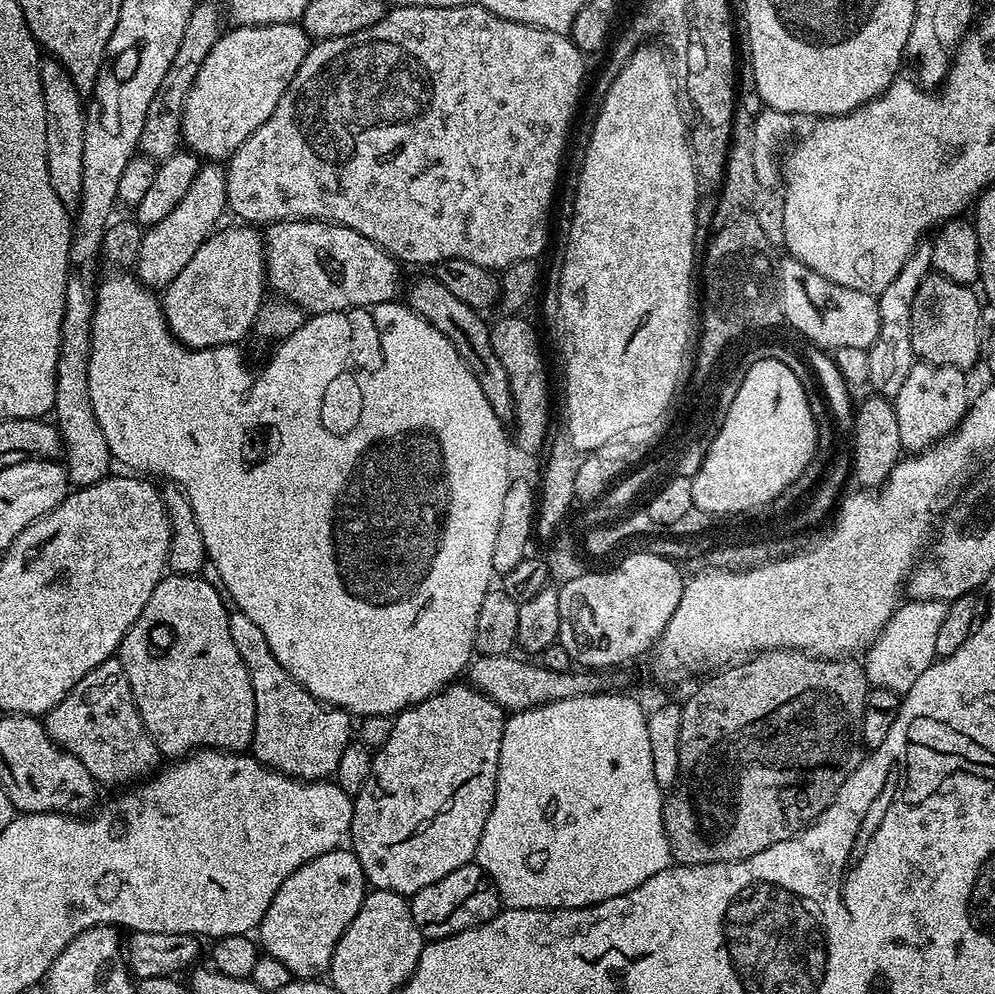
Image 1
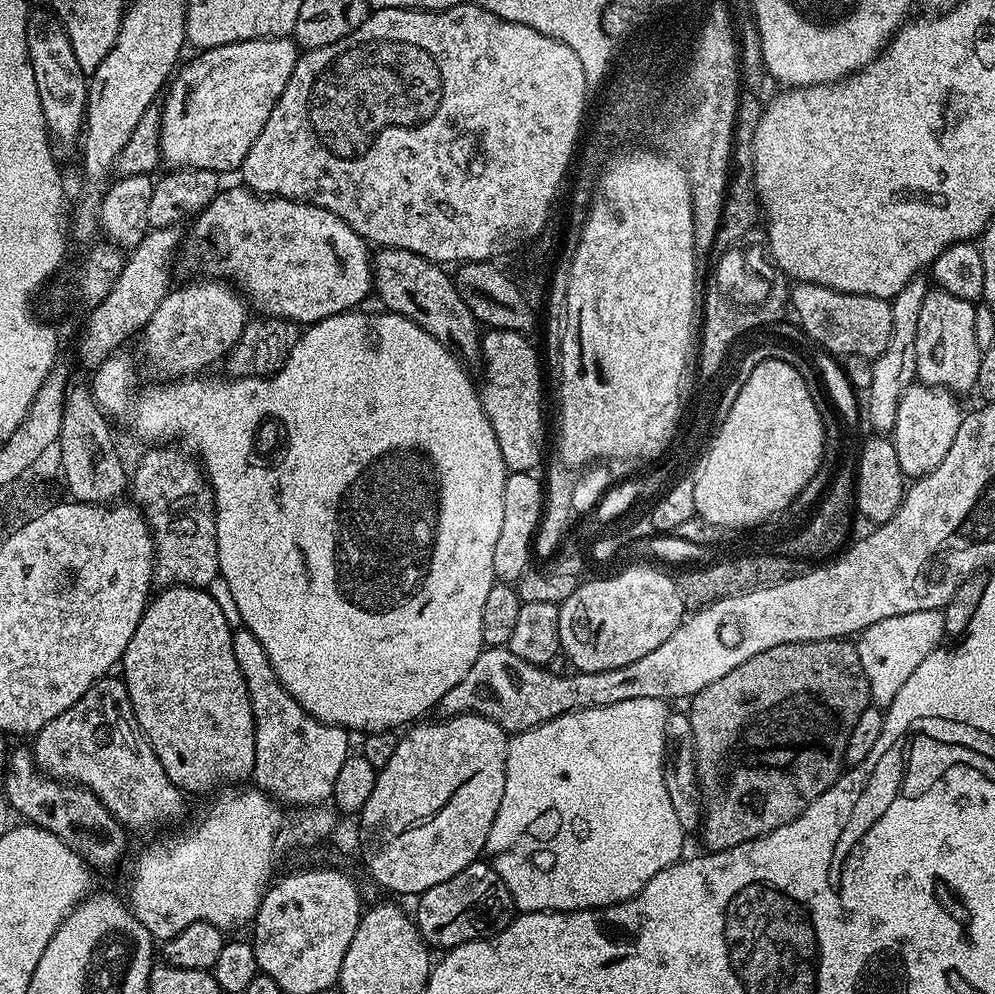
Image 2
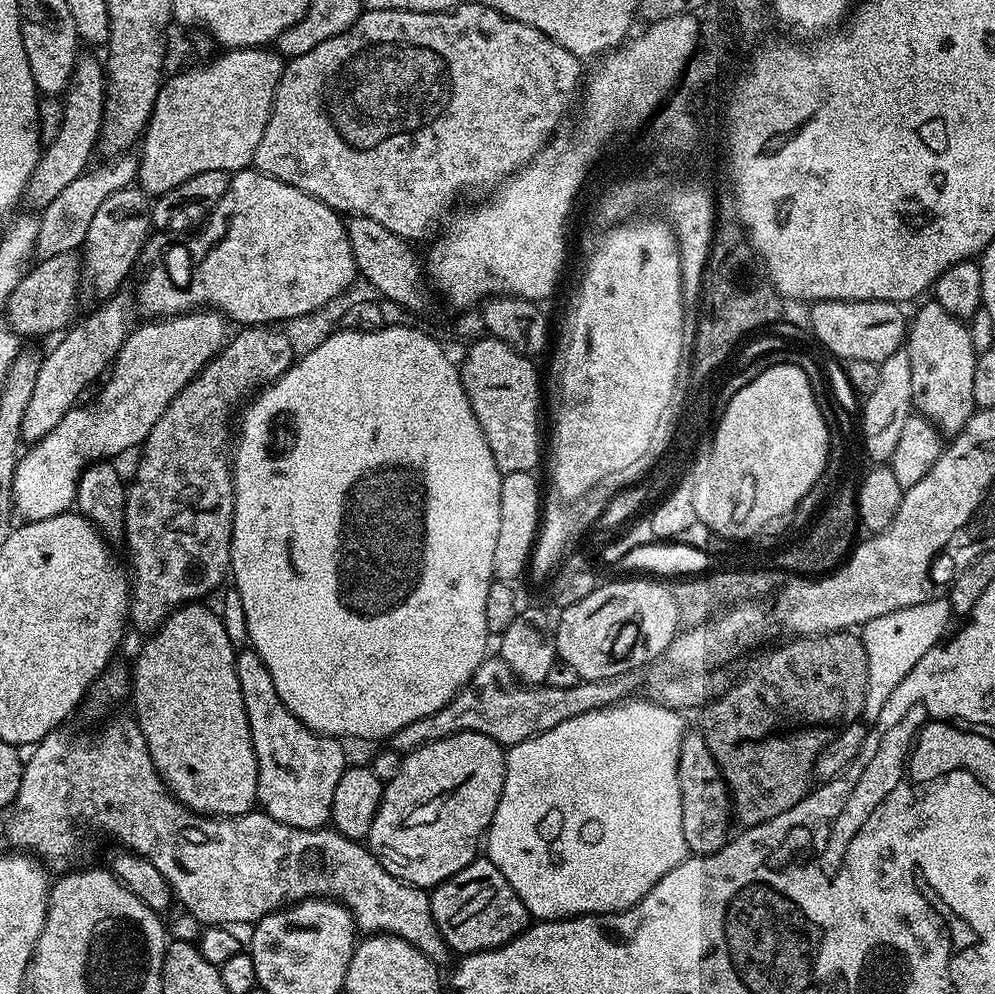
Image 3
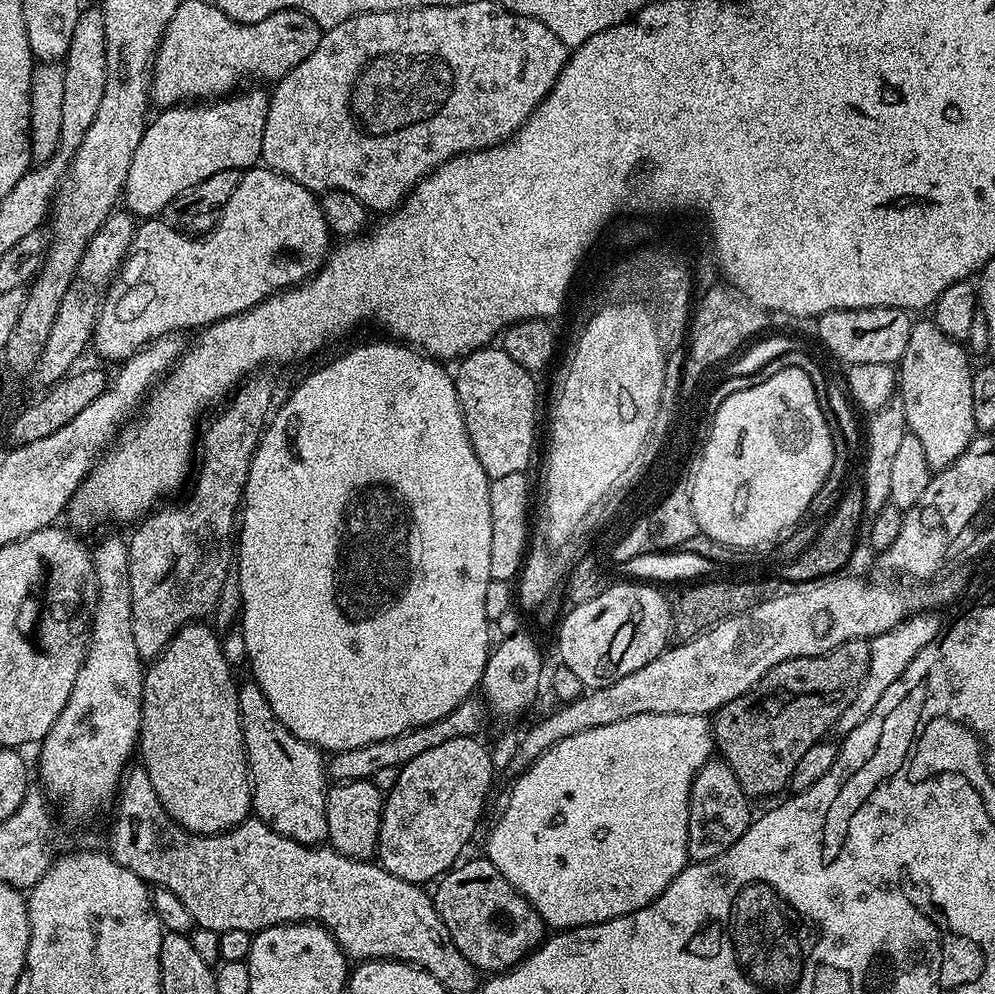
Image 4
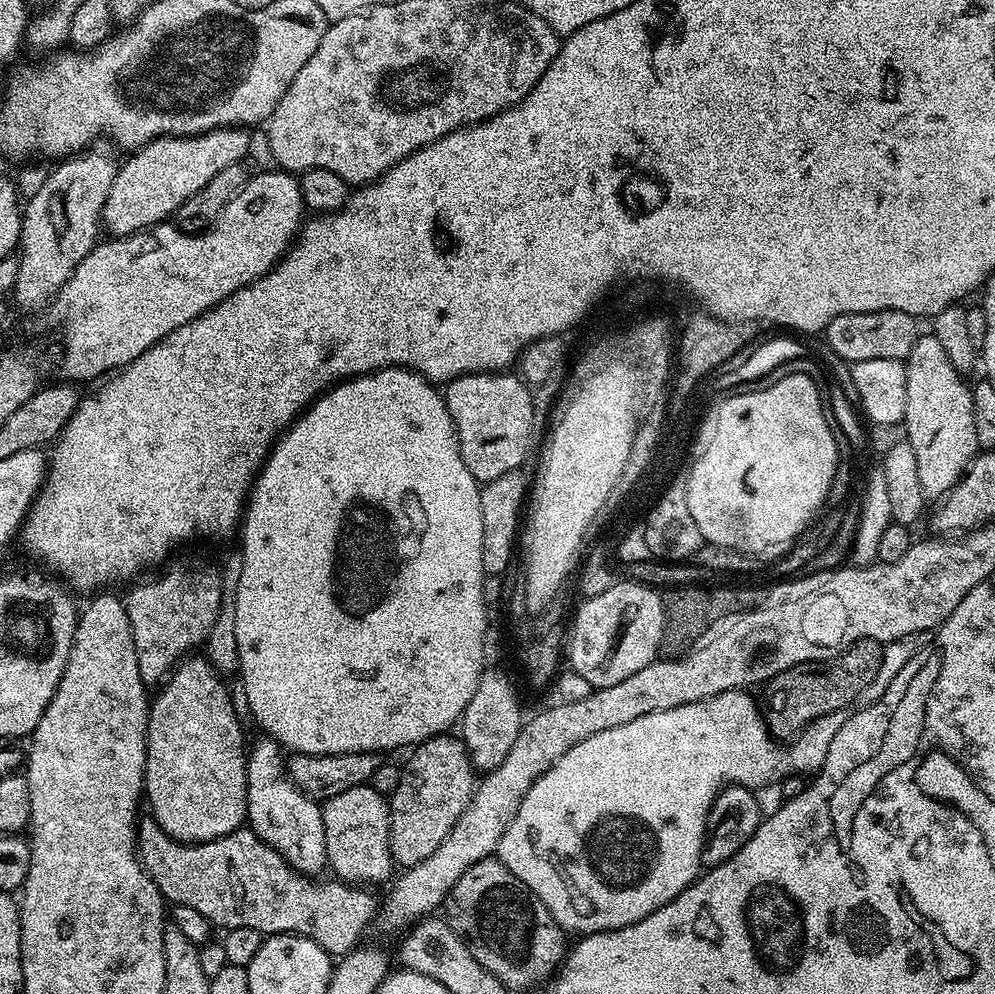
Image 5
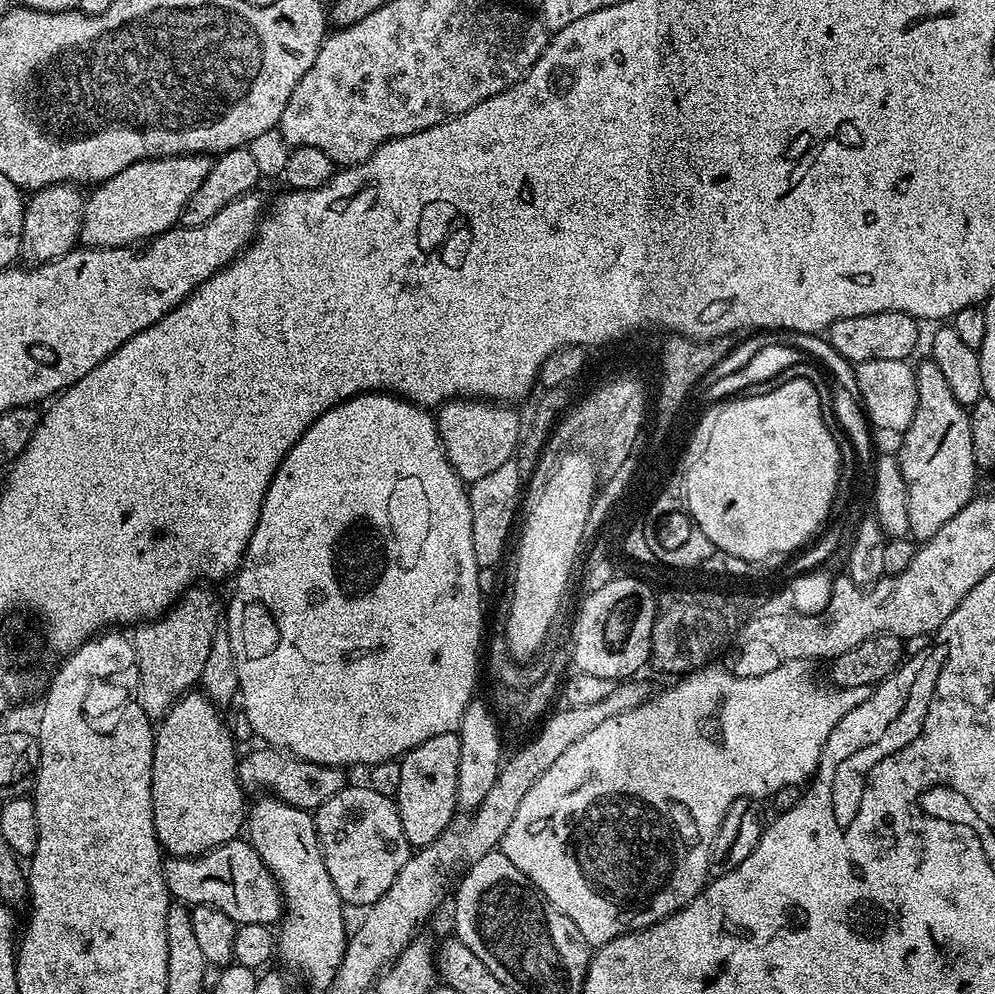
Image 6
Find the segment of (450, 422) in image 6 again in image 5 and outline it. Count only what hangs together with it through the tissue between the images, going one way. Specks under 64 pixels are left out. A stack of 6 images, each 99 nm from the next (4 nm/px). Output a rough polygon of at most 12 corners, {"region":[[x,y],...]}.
{"region":[[511,371],[467,372],[442,395],[477,482],[523,464],[533,389]]}

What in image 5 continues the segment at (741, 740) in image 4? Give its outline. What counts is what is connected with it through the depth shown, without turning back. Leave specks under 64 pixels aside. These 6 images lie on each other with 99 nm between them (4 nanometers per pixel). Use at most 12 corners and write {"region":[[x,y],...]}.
{"region":[[859,640],[767,681],[780,742],[847,709],[876,683],[884,644]]}

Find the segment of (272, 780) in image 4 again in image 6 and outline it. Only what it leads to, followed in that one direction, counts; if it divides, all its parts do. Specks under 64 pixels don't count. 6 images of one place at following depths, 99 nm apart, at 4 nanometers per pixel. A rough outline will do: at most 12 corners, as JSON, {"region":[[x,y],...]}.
{"region":[[260,798],[246,839],[282,897],[278,956],[331,978],[345,905],[312,812]]}

